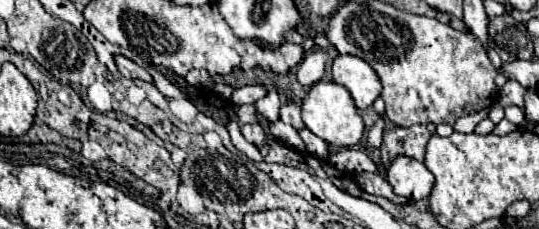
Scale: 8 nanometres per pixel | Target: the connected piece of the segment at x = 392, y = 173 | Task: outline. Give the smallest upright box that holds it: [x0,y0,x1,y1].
[387,157,433,199]

